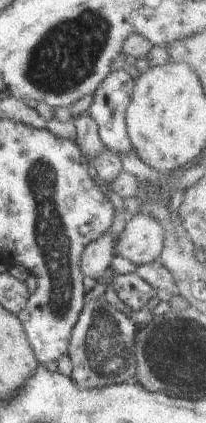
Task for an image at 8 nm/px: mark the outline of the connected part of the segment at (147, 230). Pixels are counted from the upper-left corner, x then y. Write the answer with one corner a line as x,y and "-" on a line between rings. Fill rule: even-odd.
135,214
128,218
124,230
114,244
116,256
131,260
133,264
151,264
158,260
164,245
161,224
147,215

